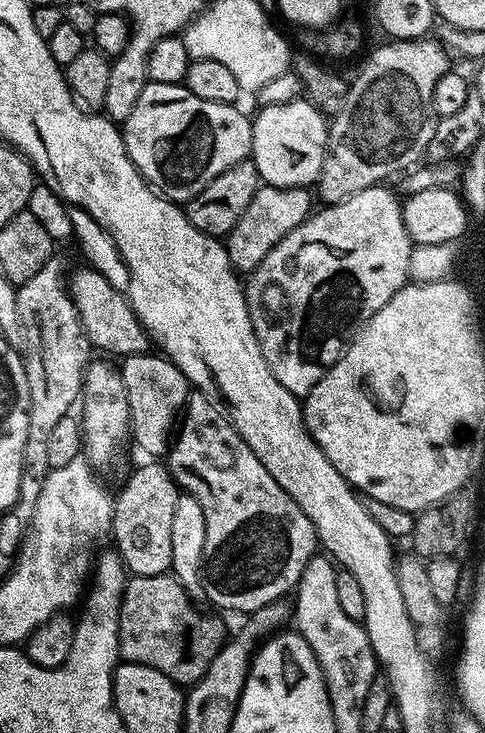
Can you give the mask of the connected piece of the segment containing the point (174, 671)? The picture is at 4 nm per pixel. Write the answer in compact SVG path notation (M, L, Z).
M171 574L162 576L132 576L124 585L120 596L120 617L118 618L118 646L120 660L130 664L145 664L170 678L175 684L191 686L197 684L206 674L210 662L226 643L224 624L216 616L203 616L192 605L189 589L183 588Z

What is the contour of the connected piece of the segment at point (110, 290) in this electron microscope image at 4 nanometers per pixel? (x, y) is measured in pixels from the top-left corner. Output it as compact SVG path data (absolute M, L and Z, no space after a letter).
M88 266L83 267L78 269L73 276L71 273L68 285L89 345L93 349L104 350L105 355L112 354L117 358L135 356L149 351L148 333L141 326L139 318L134 314L126 297L101 272Z

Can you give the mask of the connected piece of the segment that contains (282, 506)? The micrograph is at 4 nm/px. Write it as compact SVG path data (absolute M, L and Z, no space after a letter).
M199 390L193 391L189 395L188 403L184 405L183 413L178 421L178 431L166 453L166 467L172 479L176 481L177 489L183 490L185 493L192 494L197 491L195 489L196 476L204 483L200 492L195 493L195 498L202 506L202 514L206 518L206 546L204 547L204 561L200 567L200 584L202 589L204 588L205 594L218 607L229 608L232 612L244 612L243 614L251 614L270 602L287 597L287 592L289 595L300 581L300 575L306 562L317 551L318 541L314 526L310 522L310 518L306 518L306 514L302 514L298 502L294 502L294 498L290 498L290 494L286 494L286 490L282 490L282 486L278 486L278 482L274 482L270 470L266 470L266 466L262 466L262 462L258 462L254 450L250 450L250 446L246 446L246 442L238 434L238 430L228 421L227 415L217 407L210 397Z

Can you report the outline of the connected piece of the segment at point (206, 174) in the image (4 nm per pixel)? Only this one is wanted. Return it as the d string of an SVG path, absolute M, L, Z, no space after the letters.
M145 83L130 118L122 122L126 154L161 196L173 202L193 200L222 170L249 159L252 121L238 109L230 104L206 102L206 98L190 94L183 83Z

